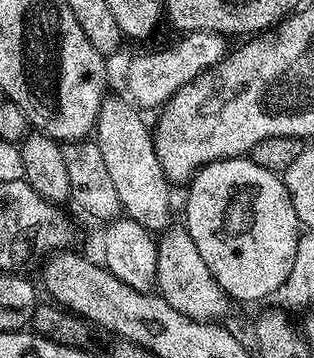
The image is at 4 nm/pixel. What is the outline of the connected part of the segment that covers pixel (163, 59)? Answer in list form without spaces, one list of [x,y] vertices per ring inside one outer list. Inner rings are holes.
[[[186,33],[178,38],[174,45],[169,45],[166,49],[159,50],[158,53],[145,53],[130,63],[129,74],[126,75],[125,81],[129,84],[130,95],[128,94],[128,96],[138,106],[164,106],[165,102],[170,97],[174,97],[184,85],[194,81],[206,69],[213,68],[223,56],[223,50],[221,50],[222,34]]]

